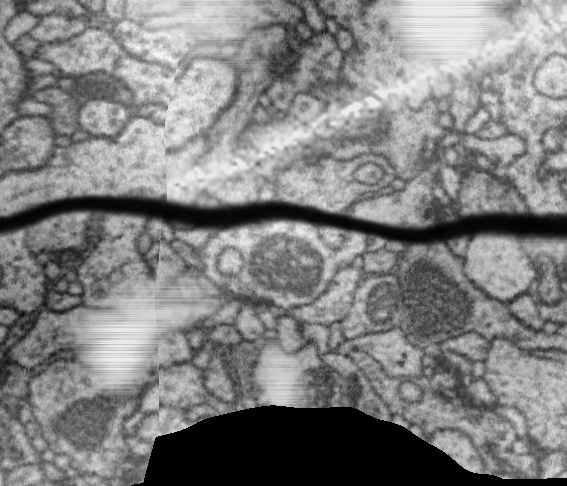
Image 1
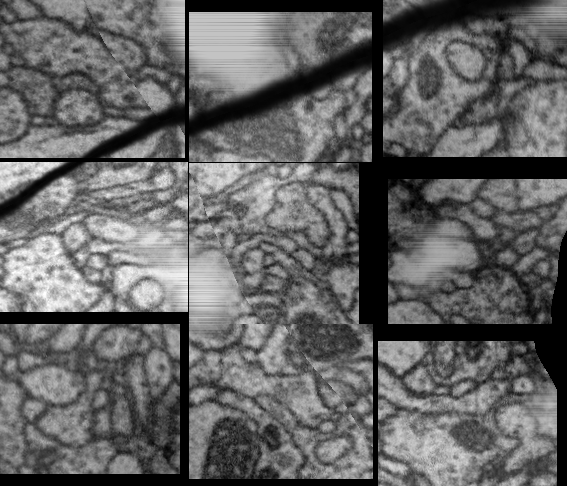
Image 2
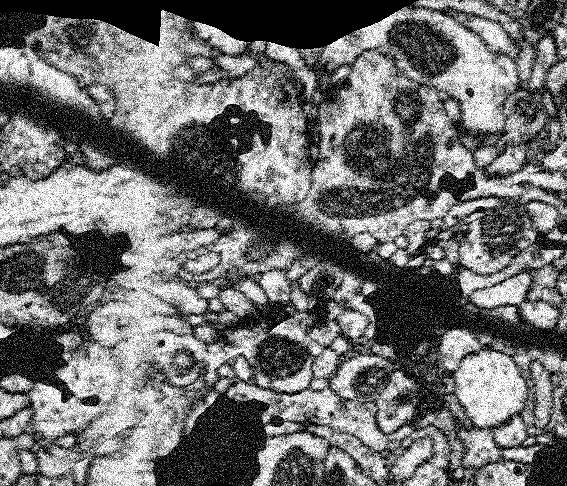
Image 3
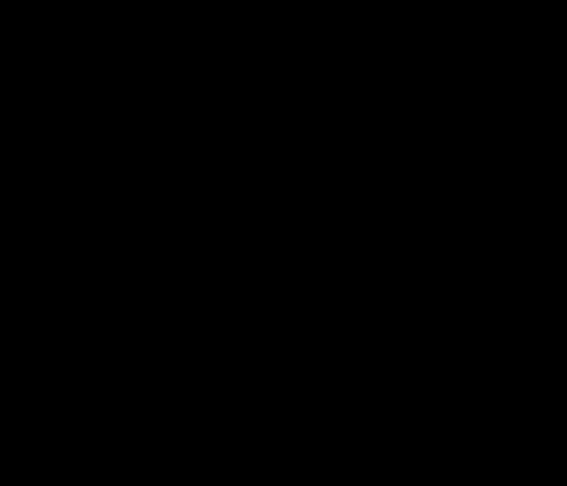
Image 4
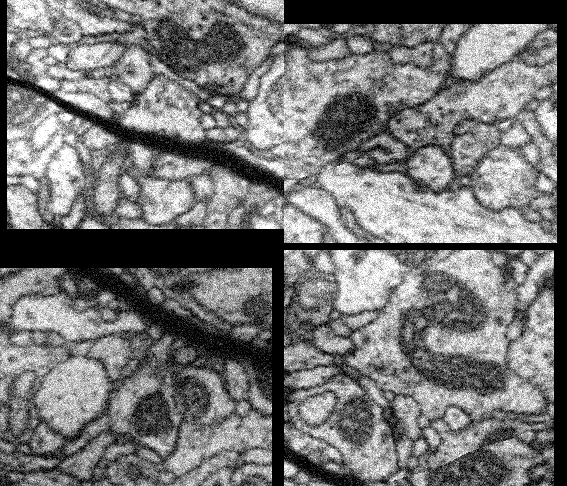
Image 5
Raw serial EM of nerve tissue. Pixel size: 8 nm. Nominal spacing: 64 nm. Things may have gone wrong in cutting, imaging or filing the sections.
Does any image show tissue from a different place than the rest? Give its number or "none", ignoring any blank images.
none

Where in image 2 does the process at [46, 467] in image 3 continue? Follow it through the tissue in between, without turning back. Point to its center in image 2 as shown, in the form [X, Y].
[56, 386]

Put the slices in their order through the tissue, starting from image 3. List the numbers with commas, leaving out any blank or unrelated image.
3, 5, 2, 1

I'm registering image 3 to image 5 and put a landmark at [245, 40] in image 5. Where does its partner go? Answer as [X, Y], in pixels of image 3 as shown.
[2, 274]

